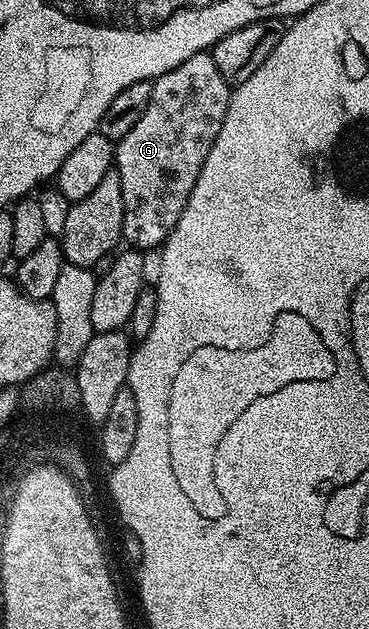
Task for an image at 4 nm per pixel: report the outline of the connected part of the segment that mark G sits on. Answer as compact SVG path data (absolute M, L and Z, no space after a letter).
M209 52L183 60L179 68L171 68L171 72L152 79L152 83L151 100L147 100L143 116L139 116L135 128L131 128L131 132L127 132L127 136L119 139L115 146L115 168L119 172L119 184L123 184L121 237L132 249L142 252L156 251L164 246L175 224L179 224L191 188L195 188L195 180L199 180L203 160L207 160L207 152L211 152L211 144L215 144L219 128L223 128L223 116L227 116L231 93L230 83L219 76L219 68L215 68L215 60Z

